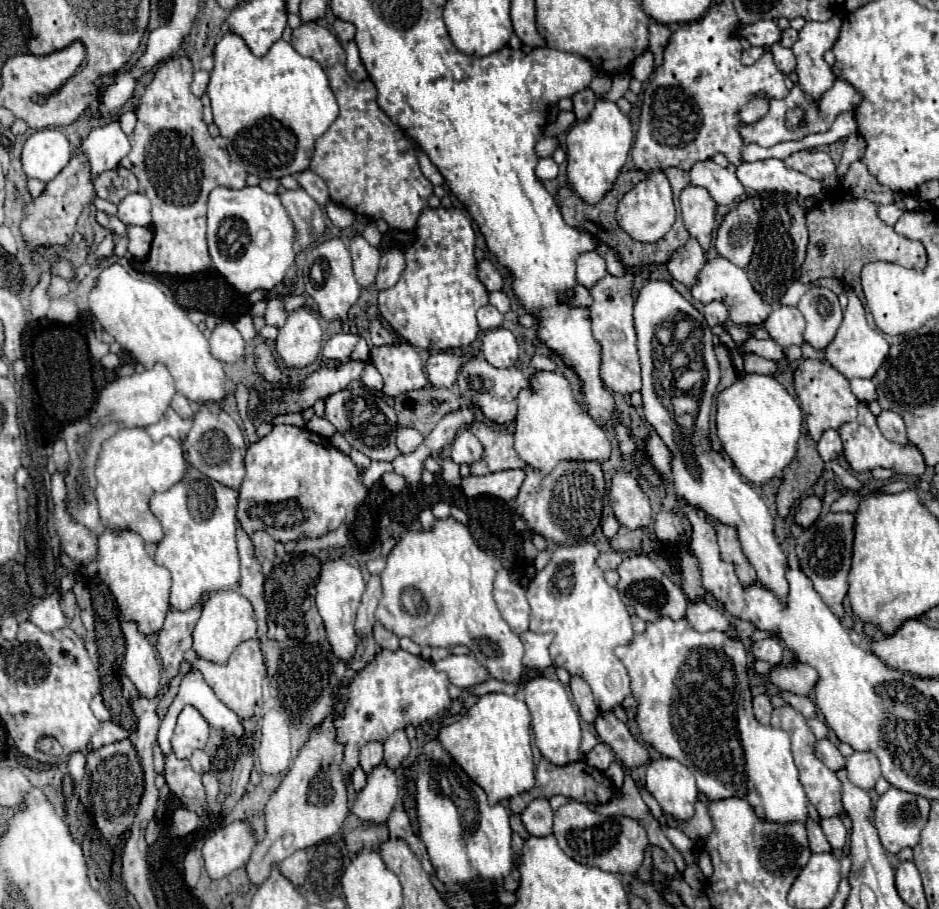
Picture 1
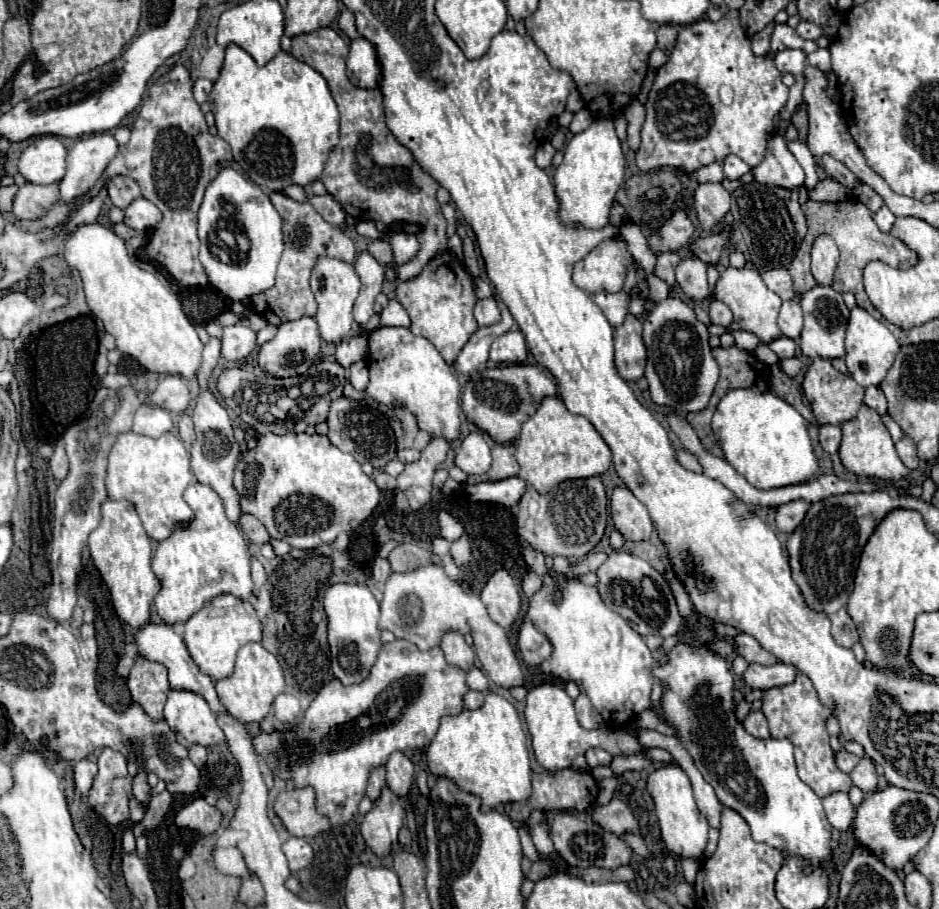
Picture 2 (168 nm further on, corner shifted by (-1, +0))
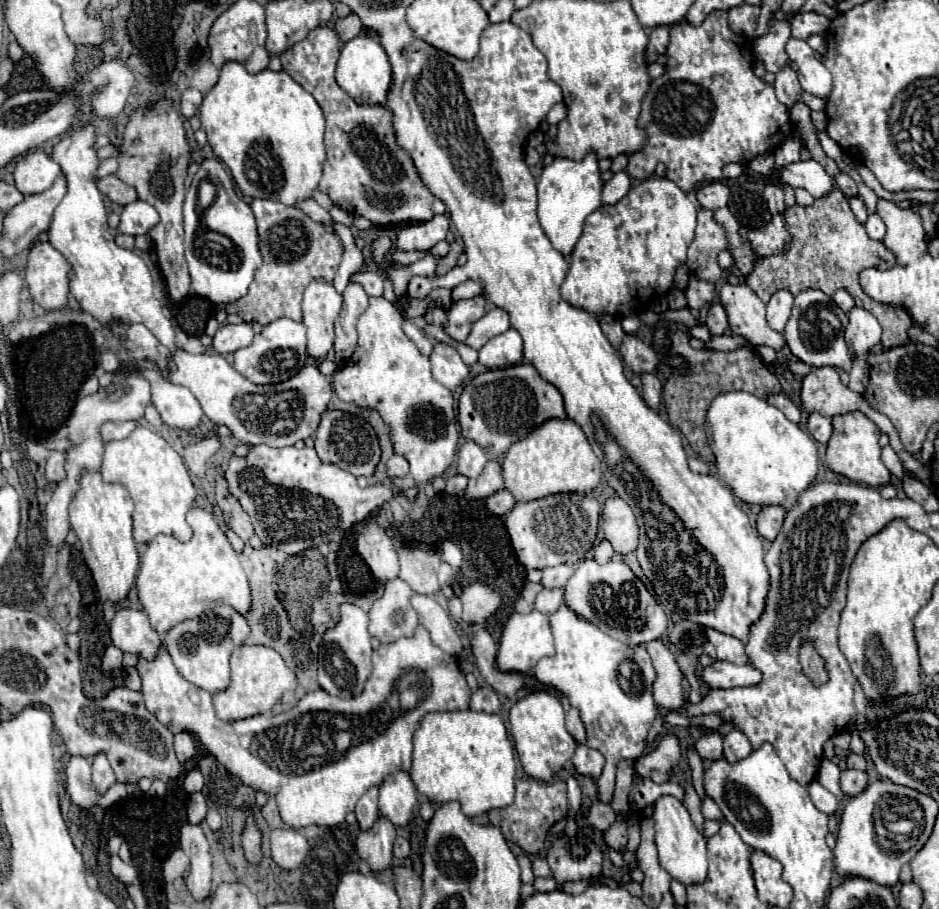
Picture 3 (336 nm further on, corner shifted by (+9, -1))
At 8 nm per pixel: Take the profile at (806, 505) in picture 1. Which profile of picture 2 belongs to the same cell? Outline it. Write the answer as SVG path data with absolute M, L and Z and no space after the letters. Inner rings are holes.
M796 500L796 502L788 502L778 506L776 510L776 526L780 532L794 532L794 528L798 528L798 524L804 520L806 512L808 512L810 504L806 500Z

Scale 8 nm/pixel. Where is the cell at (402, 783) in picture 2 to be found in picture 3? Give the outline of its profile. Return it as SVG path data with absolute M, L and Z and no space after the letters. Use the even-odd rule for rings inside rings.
M398 771L384 779L380 785L380 817L388 817L396 827L406 827L416 805L416 787L406 771Z

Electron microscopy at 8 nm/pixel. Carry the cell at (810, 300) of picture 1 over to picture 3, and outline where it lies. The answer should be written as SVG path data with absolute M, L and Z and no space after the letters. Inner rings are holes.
M808 289L808 291L802 291L800 295L796 295L792 317L786 323L784 337L786 337L786 343L788 343L790 351L800 361L804 361L806 365L838 367L838 369L844 369L846 373L850 373L850 369L854 365L854 357L852 357L852 351L850 351L848 343L844 341L846 325L848 325L848 317L834 303L832 297L828 297L822 291Z

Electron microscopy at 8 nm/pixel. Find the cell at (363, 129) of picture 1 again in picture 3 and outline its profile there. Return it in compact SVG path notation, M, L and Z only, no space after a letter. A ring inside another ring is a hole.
M316 27L312 29L300 43L290 47L286 53L282 53L282 69L298 83L302 85L312 97L318 101L324 119L326 119L326 153L328 159L324 163L324 175L320 181L320 191L326 193L338 207L346 209L348 213L362 215L370 219L374 225L388 225L388 223L400 223L400 221L428 221L434 217L432 213L432 203L434 195L428 191L428 187L422 183L418 169L400 149L396 143L396 133L392 129L392 111L384 105L358 105L354 99L344 93L336 79L334 79L334 69L336 69L336 59L340 55L340 39L334 29L330 27Z

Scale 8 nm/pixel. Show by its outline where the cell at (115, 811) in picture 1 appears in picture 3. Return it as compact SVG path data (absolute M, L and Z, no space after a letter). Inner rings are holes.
M100 753L100 755L94 757L92 769L94 769L94 775L92 775L94 787L104 793L104 791L116 781L116 777L114 777L114 773L112 773L112 767L110 767L110 763L108 763L108 759L106 759L104 753Z

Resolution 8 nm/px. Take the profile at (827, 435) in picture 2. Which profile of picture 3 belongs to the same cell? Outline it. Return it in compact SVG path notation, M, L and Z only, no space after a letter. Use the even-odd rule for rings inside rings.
M810 413L808 417L808 431L812 433L812 437L820 443L826 443L832 435L832 423L828 417L820 415L820 413Z

